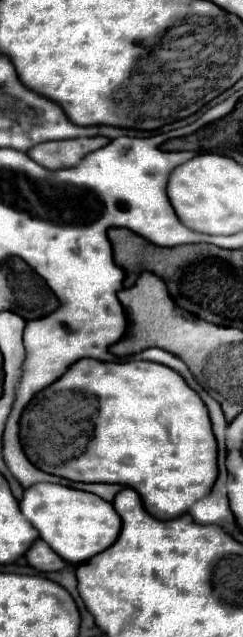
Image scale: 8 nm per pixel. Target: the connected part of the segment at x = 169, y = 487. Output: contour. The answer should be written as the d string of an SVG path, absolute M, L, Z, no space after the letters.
M75 361L63 377L39 391L25 407L19 437L27 459L53 475L83 483L119 483L139 491L147 513L173 519L203 499L217 479L217 441L211 431L207 407L177 371L153 361L103 363Z

